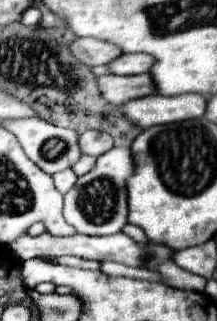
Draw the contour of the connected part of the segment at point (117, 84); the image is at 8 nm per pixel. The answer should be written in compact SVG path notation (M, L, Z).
M150 73L130 75L130 77L102 75L98 77L98 87L100 87L102 97L110 105L122 105L124 101L146 97L154 93L154 83L152 83Z

